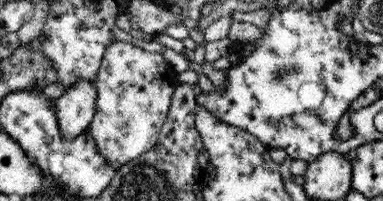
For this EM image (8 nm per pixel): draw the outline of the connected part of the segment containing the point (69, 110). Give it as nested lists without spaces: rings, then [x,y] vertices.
[[[80,80],[55,100],[58,127],[64,138],[76,138],[89,129],[96,113],[97,96],[94,82]]]

